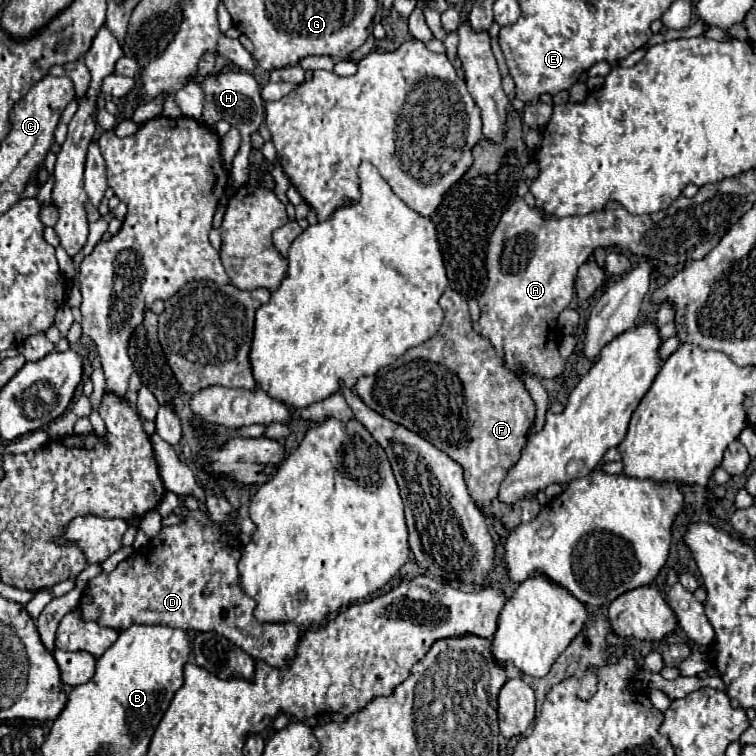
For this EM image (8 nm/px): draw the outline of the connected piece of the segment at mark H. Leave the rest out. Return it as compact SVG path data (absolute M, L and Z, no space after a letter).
M228 71L228 73L210 73L202 83L204 89L204 111L200 117L200 123L208 129L214 129L218 121L228 121L232 127L236 127L242 135L242 147L234 159L232 169L232 181L234 187L240 187L248 181L248 153L250 153L250 137L256 133L264 121L264 101L260 97L260 87L256 79L250 73L244 71Z

